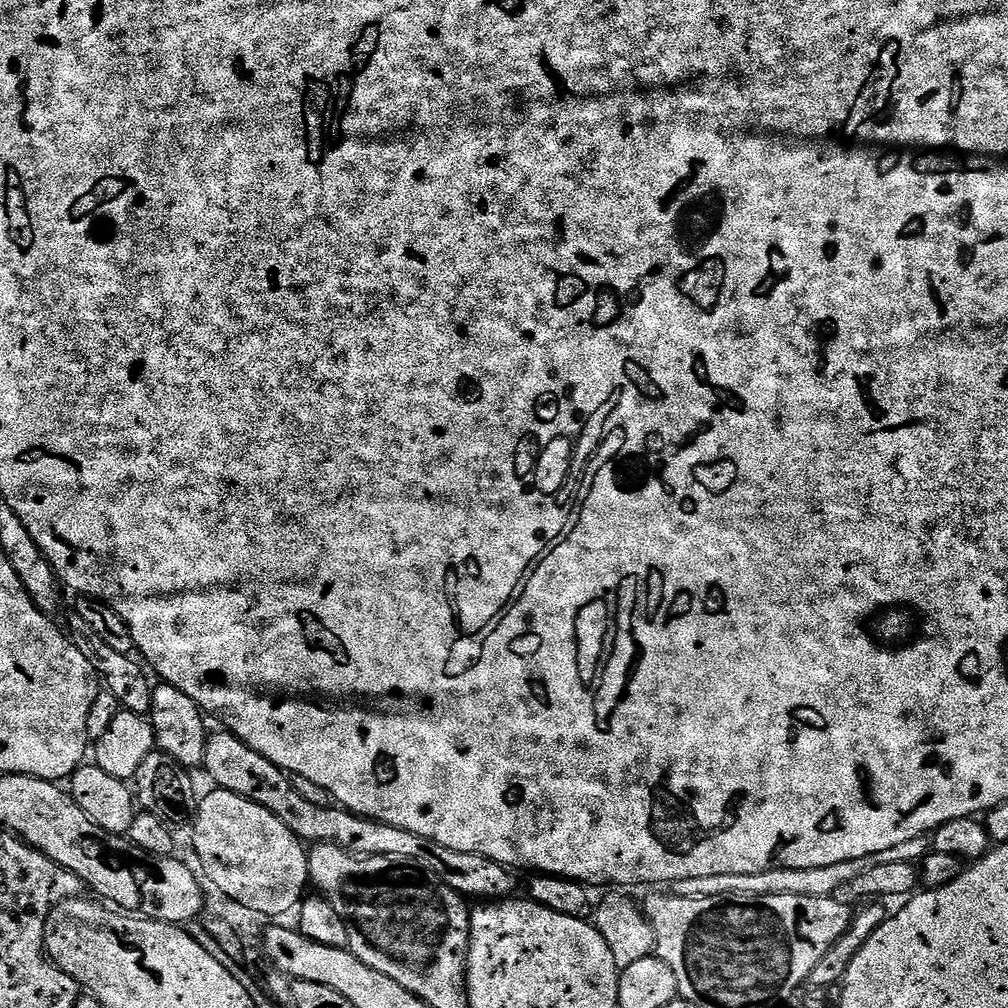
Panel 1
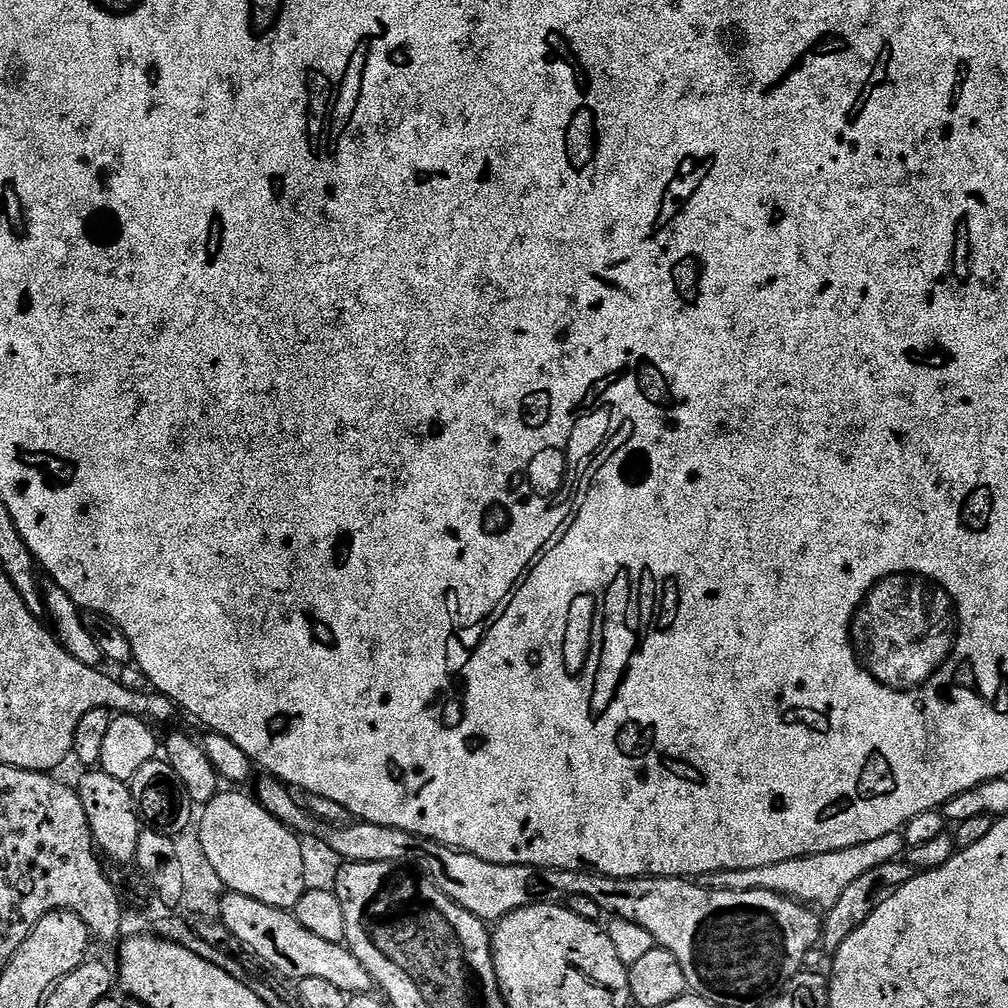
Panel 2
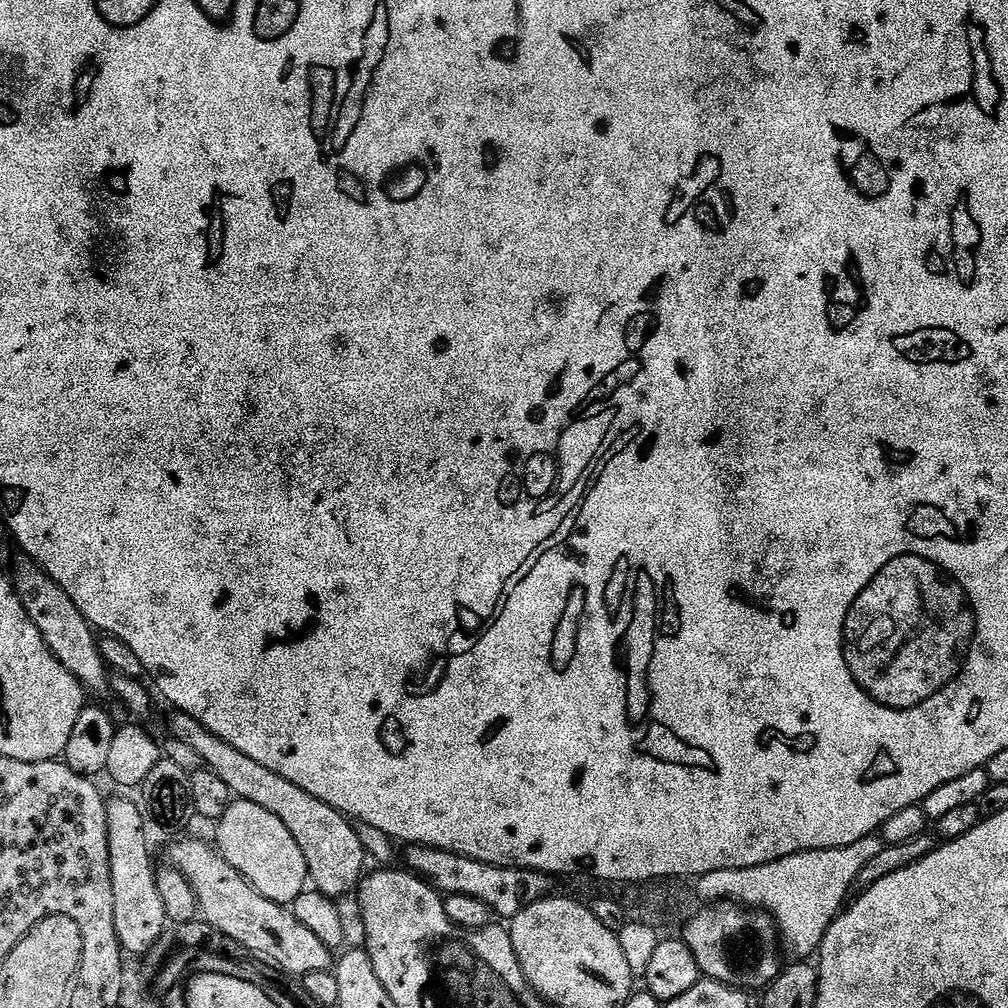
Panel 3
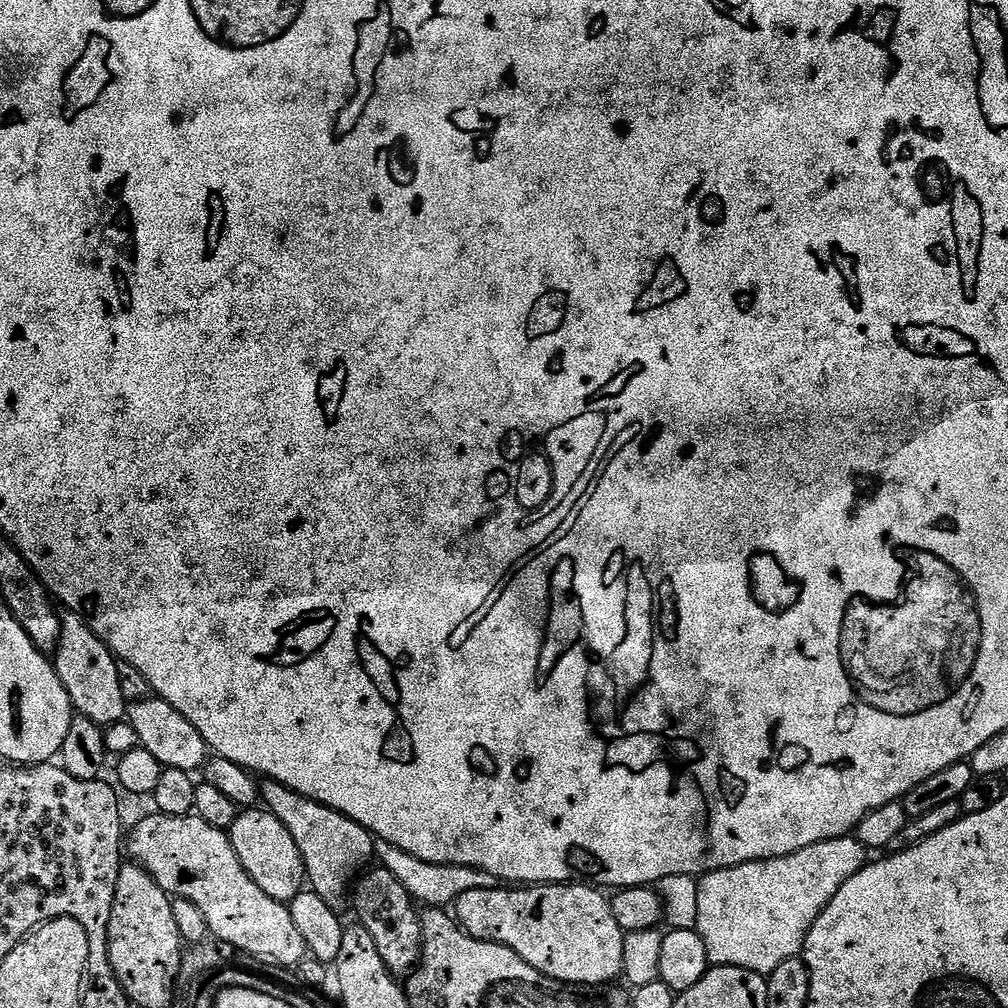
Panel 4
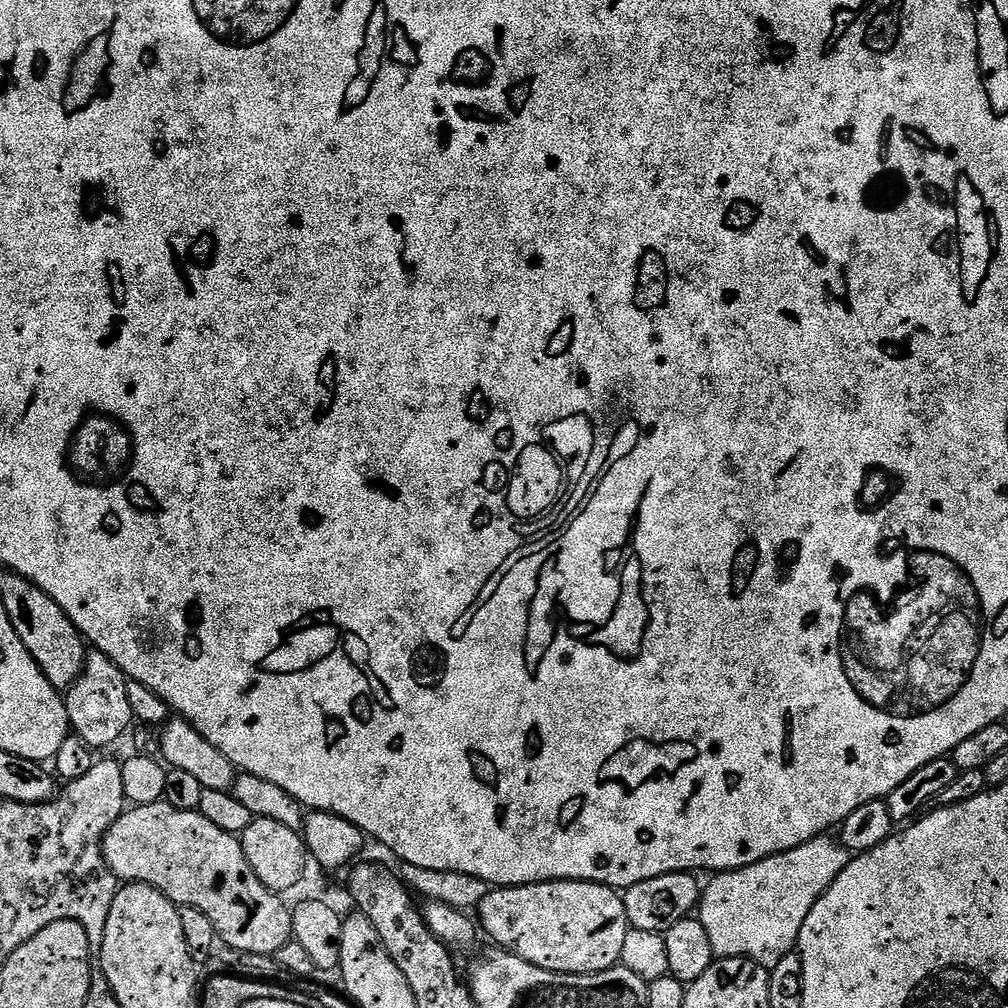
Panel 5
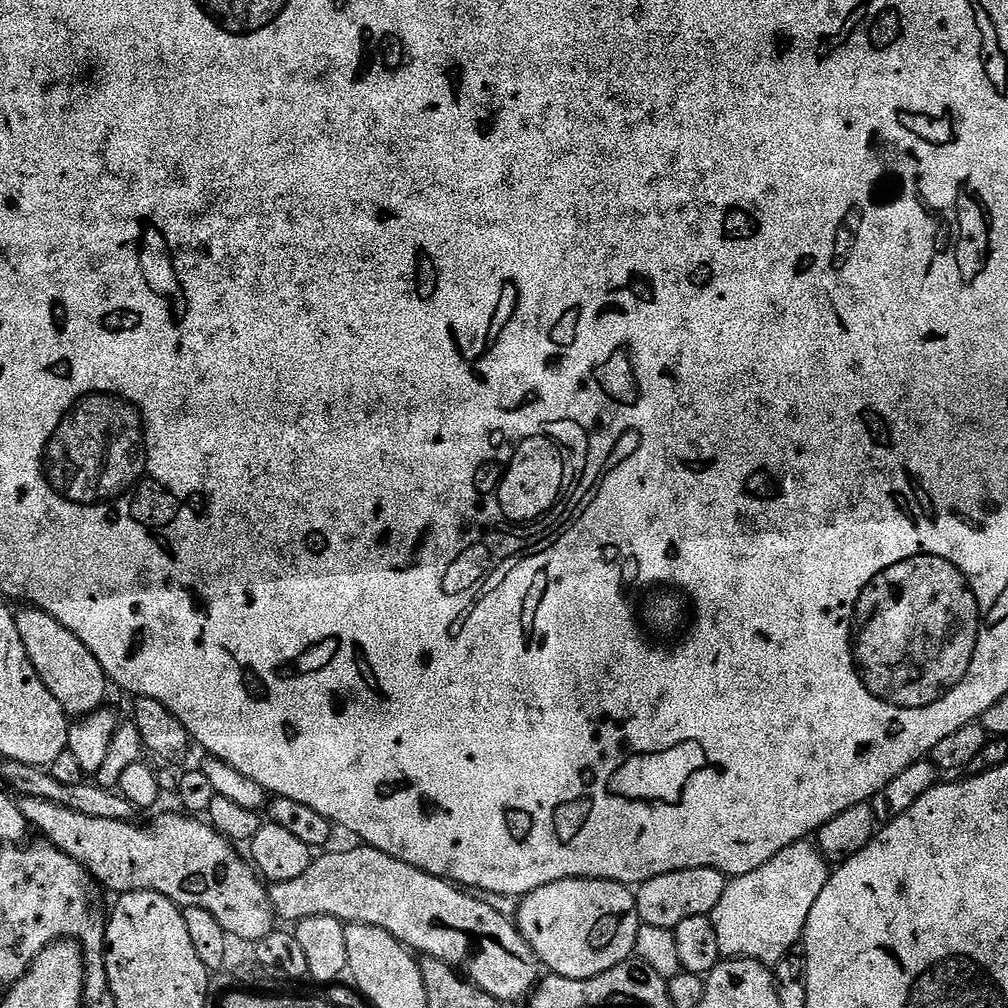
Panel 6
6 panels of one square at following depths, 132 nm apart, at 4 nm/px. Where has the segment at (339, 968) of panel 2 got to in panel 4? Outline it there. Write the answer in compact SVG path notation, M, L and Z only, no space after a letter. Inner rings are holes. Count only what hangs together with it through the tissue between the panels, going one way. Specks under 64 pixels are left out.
M151 814L136 824L132 837L127 837L126 848L132 851L131 859L145 868L167 892L169 897L177 900L189 900L202 910L202 918L206 918L208 931L219 943L229 943L237 952L245 952L248 956L261 956L264 960L273 960L284 968L295 969L306 956L308 947L302 942L302 934L298 934L298 926L294 926L294 918L290 914L288 904L278 902L265 894L254 882L254 878L242 866L238 854L232 845L232 837L225 829L210 826L210 822L202 822L195 814L186 816L161 816Z

